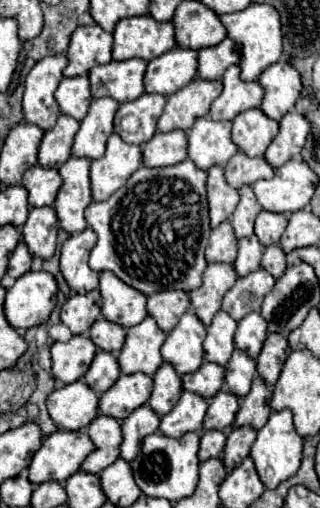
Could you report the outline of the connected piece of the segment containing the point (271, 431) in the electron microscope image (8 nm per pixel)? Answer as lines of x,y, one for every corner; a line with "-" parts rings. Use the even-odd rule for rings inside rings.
278,411
270,415
268,423
258,431
258,437
250,449
250,459
254,461
256,473
266,489
276,489
282,481
286,481
298,471
300,459
302,459
302,443
304,439
300,439
300,435
296,435
292,427
290,411

